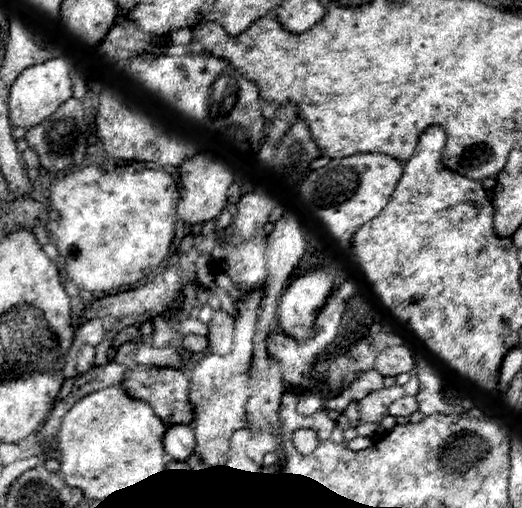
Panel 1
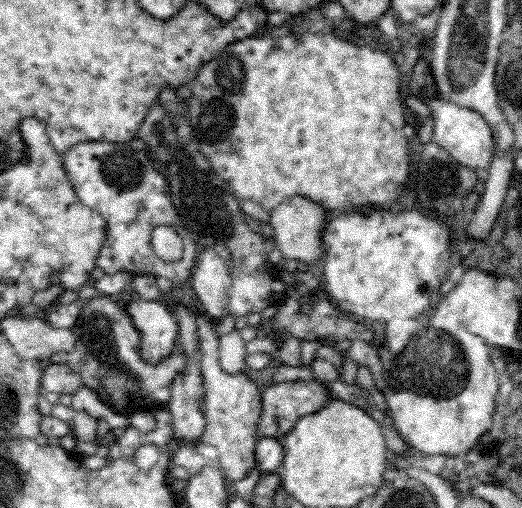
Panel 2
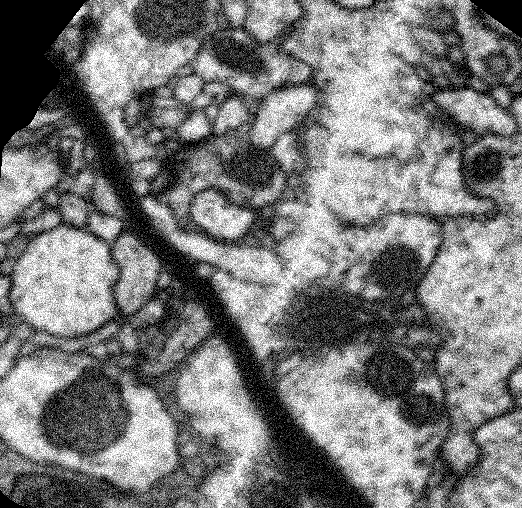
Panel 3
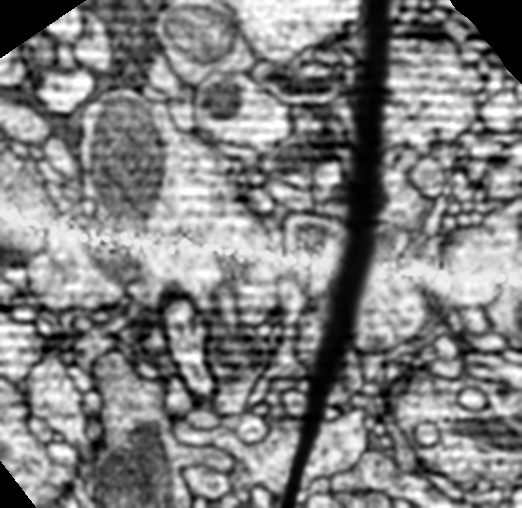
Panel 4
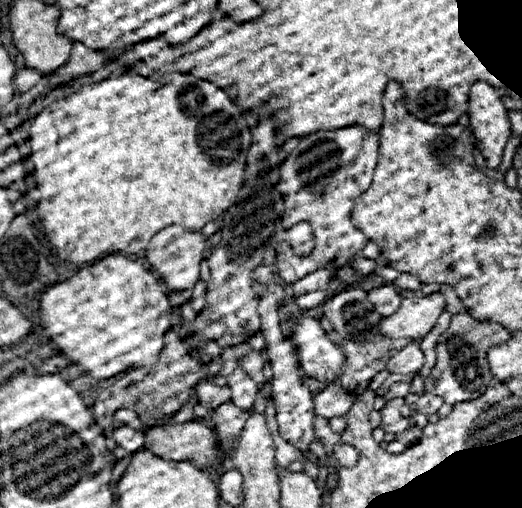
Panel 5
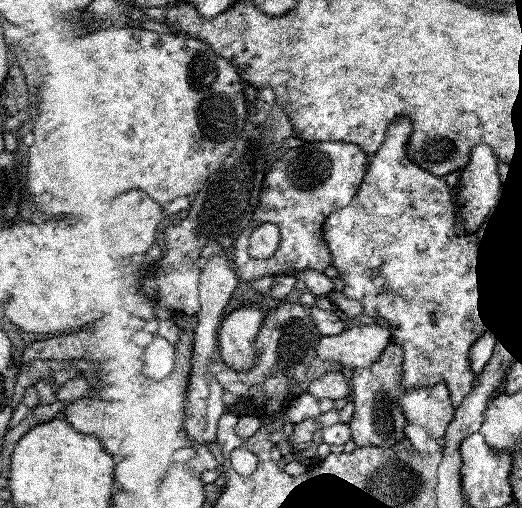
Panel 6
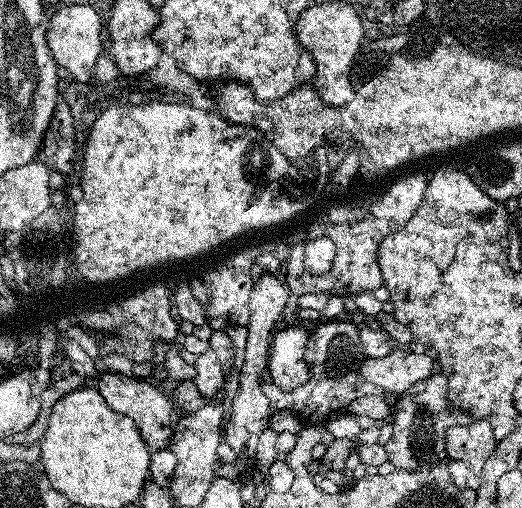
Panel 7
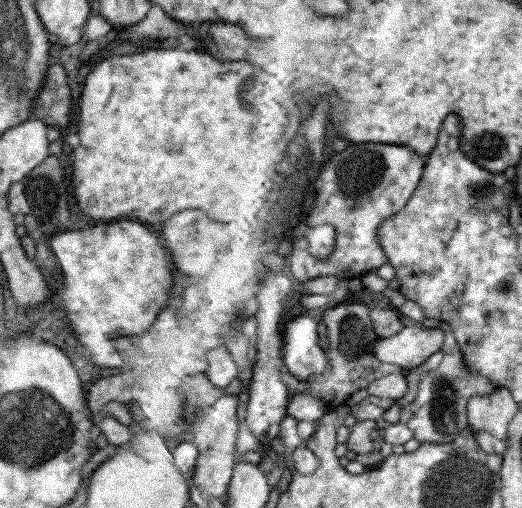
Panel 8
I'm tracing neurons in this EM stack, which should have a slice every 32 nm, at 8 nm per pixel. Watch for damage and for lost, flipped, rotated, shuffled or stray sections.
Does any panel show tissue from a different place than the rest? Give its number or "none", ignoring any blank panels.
4

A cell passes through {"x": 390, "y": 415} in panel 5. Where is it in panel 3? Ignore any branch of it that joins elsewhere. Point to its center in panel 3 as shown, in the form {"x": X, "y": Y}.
{"x": 160, "y": 117}

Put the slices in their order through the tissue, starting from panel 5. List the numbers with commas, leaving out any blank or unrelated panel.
5, 8, 7, 3, 6, 2, 1

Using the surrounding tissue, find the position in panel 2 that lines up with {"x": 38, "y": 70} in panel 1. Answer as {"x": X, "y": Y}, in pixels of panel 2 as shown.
{"x": 465, "y": 113}

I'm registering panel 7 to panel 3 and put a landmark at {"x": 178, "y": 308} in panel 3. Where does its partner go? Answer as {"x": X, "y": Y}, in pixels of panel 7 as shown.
{"x": 135, "y": 345}

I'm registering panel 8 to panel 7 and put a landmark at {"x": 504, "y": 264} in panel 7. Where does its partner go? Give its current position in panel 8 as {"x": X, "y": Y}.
{"x": 506, "y": 230}

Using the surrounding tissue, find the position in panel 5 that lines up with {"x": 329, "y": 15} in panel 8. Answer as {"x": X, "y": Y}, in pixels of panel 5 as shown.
{"x": 247, "y": 20}

